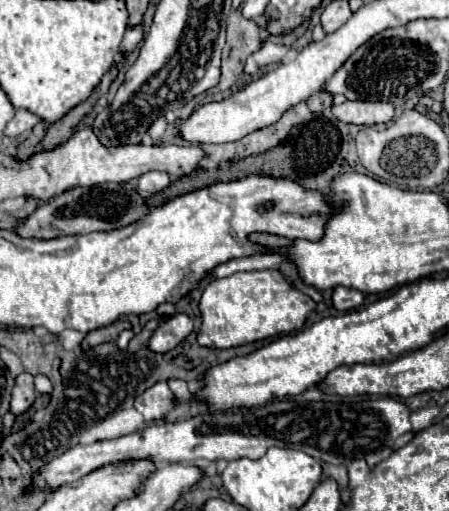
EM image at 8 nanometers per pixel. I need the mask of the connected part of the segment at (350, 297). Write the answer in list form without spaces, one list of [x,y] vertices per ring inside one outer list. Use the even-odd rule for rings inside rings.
[[[337,287],[333,291],[333,305],[339,311],[349,311],[355,309],[363,303],[363,293],[353,289],[353,287]]]

